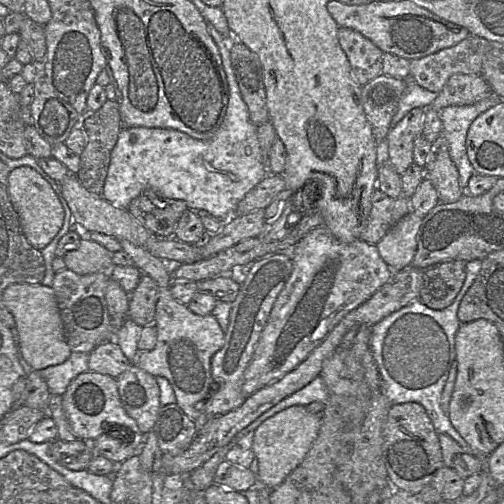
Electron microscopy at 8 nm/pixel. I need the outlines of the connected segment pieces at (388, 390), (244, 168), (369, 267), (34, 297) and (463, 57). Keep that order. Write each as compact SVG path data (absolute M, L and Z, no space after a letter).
M475 259L465 263L465 279L453 302L446 308L434 310L427 307L419 299L415 299L397 311L381 319L371 326L370 349L376 362L383 391L391 405L405 402L415 402L423 406L429 416L434 429L438 434L445 433L455 440L462 448L469 448L468 452L474 454L471 447L452 428L447 414L440 407L440 397L448 377L449 369L455 360L455 336L460 326L457 310L465 293L472 285L481 269L481 260Z
M221 45L221 59L229 85L229 98L223 121L216 134L208 140L199 140L171 128L123 127L111 151L110 163L102 197L115 207L127 209L130 202L144 190L152 189L166 198L180 199L189 209L204 209L226 221L234 215L238 203L267 175L267 162L260 147L257 126L251 121L247 104L242 98L231 57Z
M324 225L309 231L290 253L293 263L291 275L273 304L253 356L244 371L242 392L245 397L296 368L346 314L368 300L393 273L379 255L376 245L361 239L351 243L341 242Z
M14 283L3 290L2 301L14 317L19 351L34 370L61 364L69 357L72 350L64 335L61 315L51 286Z
M470 34L458 44L410 60L410 80L439 93L454 74L481 75L483 62L494 44Z

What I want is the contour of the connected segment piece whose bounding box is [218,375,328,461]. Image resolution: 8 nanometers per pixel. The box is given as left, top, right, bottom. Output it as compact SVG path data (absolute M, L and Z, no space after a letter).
M318 375L305 387L291 394L285 399L281 400L279 403L277 403L275 406L264 412L256 420L254 420L247 427L245 427L239 433L237 433L236 436L228 445L222 447L218 451L219 453L221 453L220 461L225 460L225 455L231 449L233 444L235 444L240 438L242 438L247 433L254 431L266 419L274 416L276 413L294 405L307 406L312 402L321 402L323 405L325 405L327 400L328 400L327 387L322 377Z

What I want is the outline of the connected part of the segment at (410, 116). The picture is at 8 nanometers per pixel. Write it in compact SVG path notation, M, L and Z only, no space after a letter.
M413 108L387 133L385 140L388 144L389 164L399 175L413 163L414 140L421 136L425 110Z

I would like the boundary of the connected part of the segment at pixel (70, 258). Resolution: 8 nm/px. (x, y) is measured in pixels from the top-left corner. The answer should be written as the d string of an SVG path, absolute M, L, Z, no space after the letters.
M83 235L78 246L64 256L65 267L79 275L109 272L113 266L112 255L105 247Z

